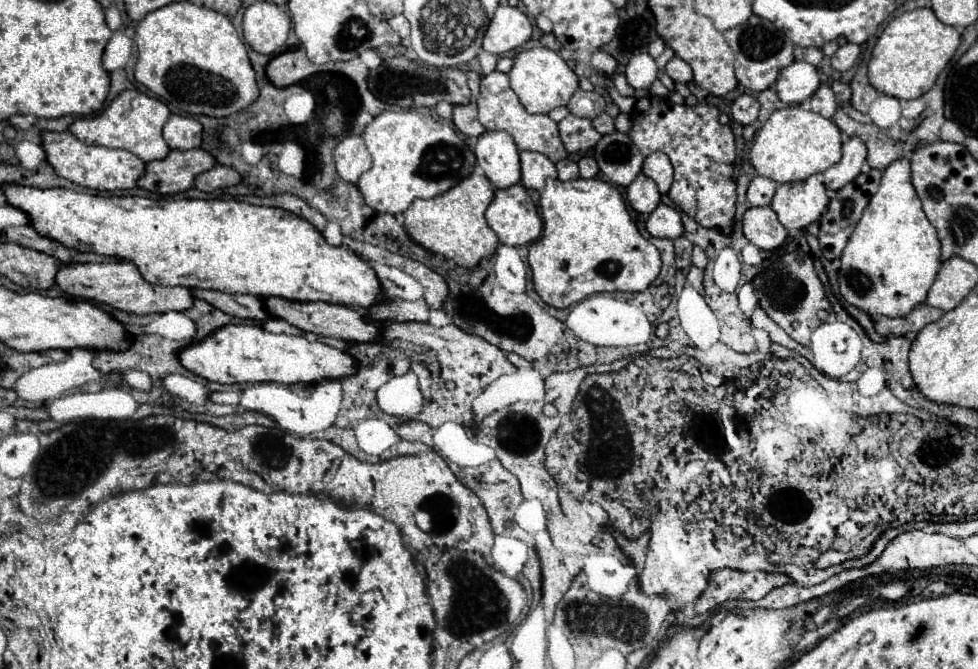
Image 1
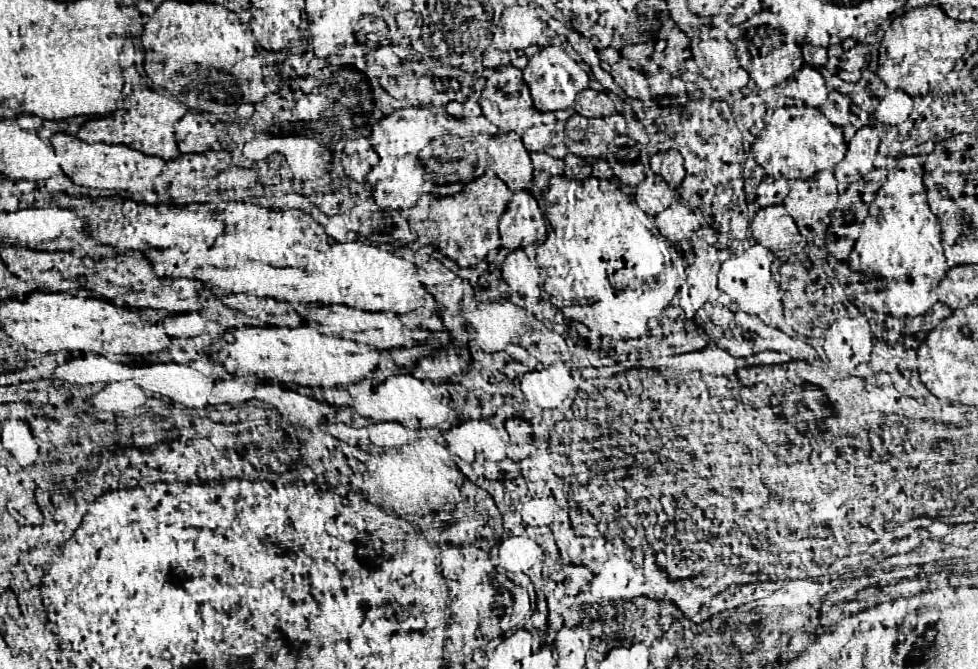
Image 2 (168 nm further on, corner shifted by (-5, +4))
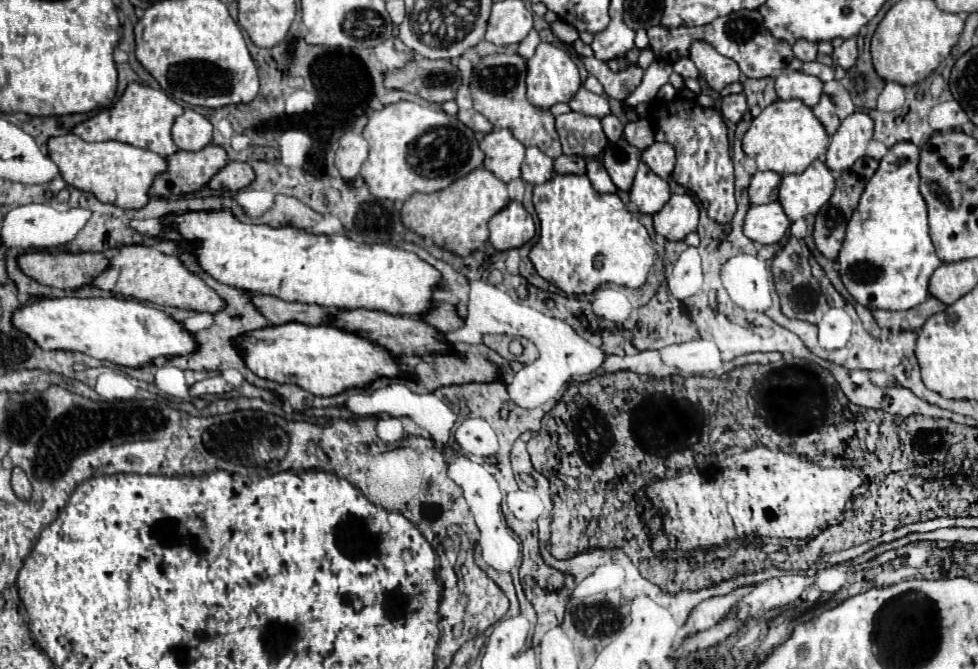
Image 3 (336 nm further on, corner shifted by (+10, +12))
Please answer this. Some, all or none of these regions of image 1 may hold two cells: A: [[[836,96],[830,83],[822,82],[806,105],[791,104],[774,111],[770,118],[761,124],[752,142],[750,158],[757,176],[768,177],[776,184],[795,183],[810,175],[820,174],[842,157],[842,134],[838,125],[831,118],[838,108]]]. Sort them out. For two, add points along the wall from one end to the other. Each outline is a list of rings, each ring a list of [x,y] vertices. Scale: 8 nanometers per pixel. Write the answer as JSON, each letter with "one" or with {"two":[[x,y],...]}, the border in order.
{"A":{"two":[[806,106],[818,113],[830,118]]}}

